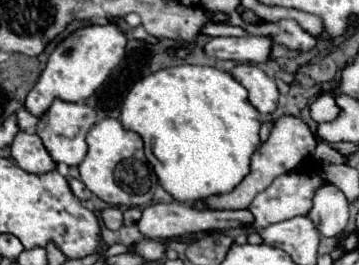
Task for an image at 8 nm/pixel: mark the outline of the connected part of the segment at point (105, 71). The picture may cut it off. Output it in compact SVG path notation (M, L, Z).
M117 21L107 25L87 25L73 31L49 55L47 67L43 69L35 87L29 91L25 107L33 115L41 117L51 107L53 99L63 99L73 103L85 101L101 87L101 83L109 77L109 73L119 65L119 61L125 55L125 45L127 45L127 35Z

